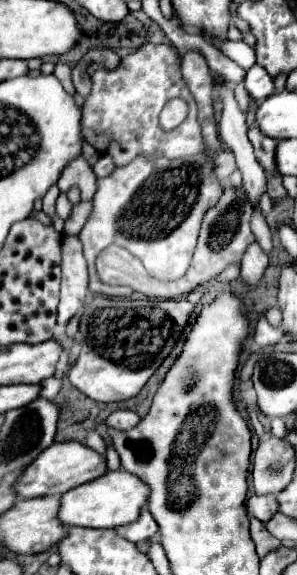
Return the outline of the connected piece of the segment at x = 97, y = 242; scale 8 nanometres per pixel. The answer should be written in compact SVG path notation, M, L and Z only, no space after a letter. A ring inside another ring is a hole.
M204 154L182 160L144 160L138 156L132 164L116 168L110 176L98 180L94 210L78 234L84 246L84 258L88 262L90 292L118 298L132 294L130 288L100 282L96 274L96 256L110 244L130 250L136 258L140 258L148 274L158 280L176 280L184 276L196 248L204 212L212 208L222 194L222 182L210 166L212 162ZM148 176L150 184L144 184Z

